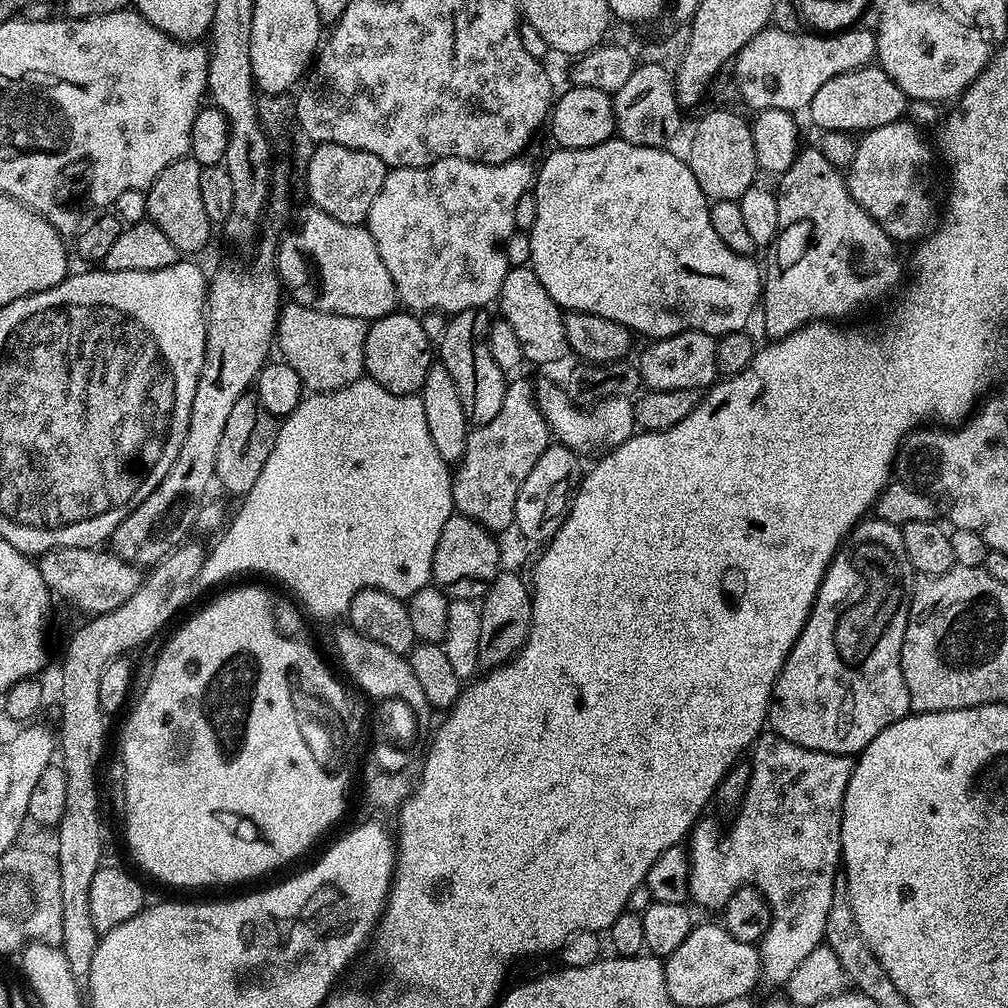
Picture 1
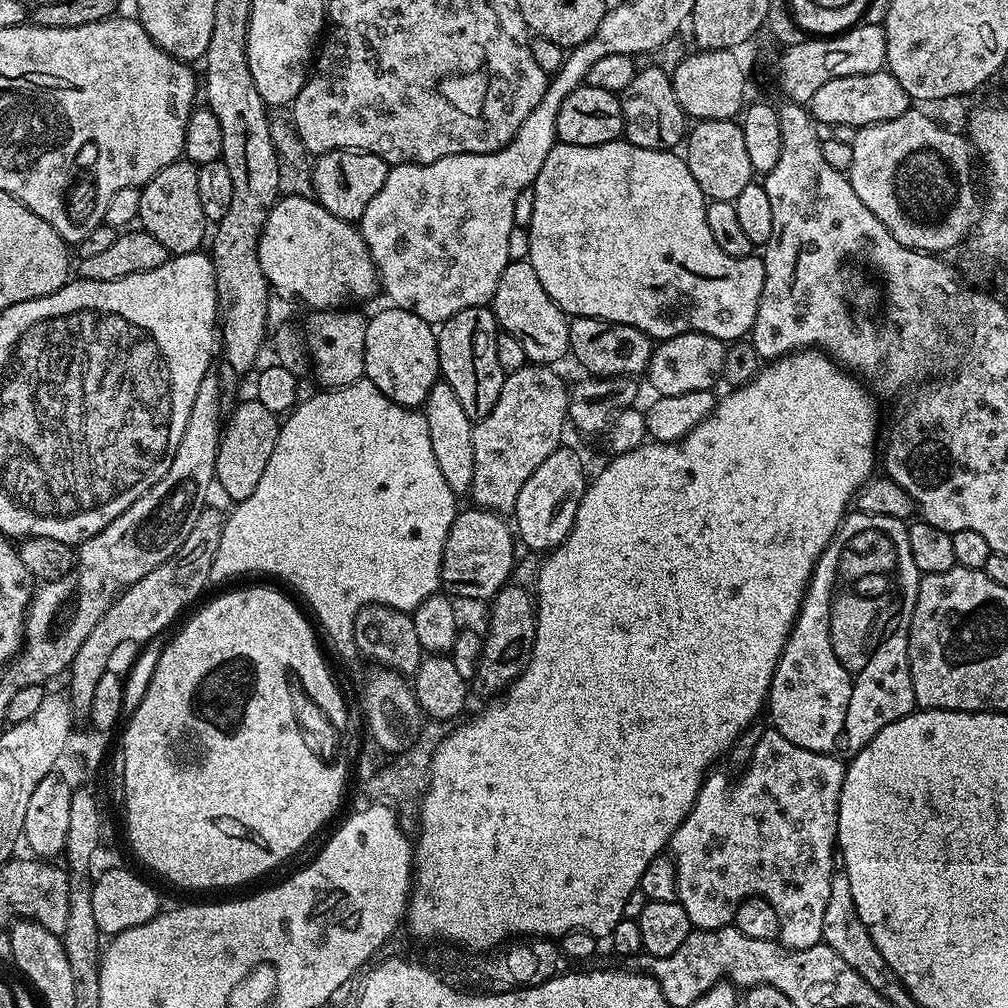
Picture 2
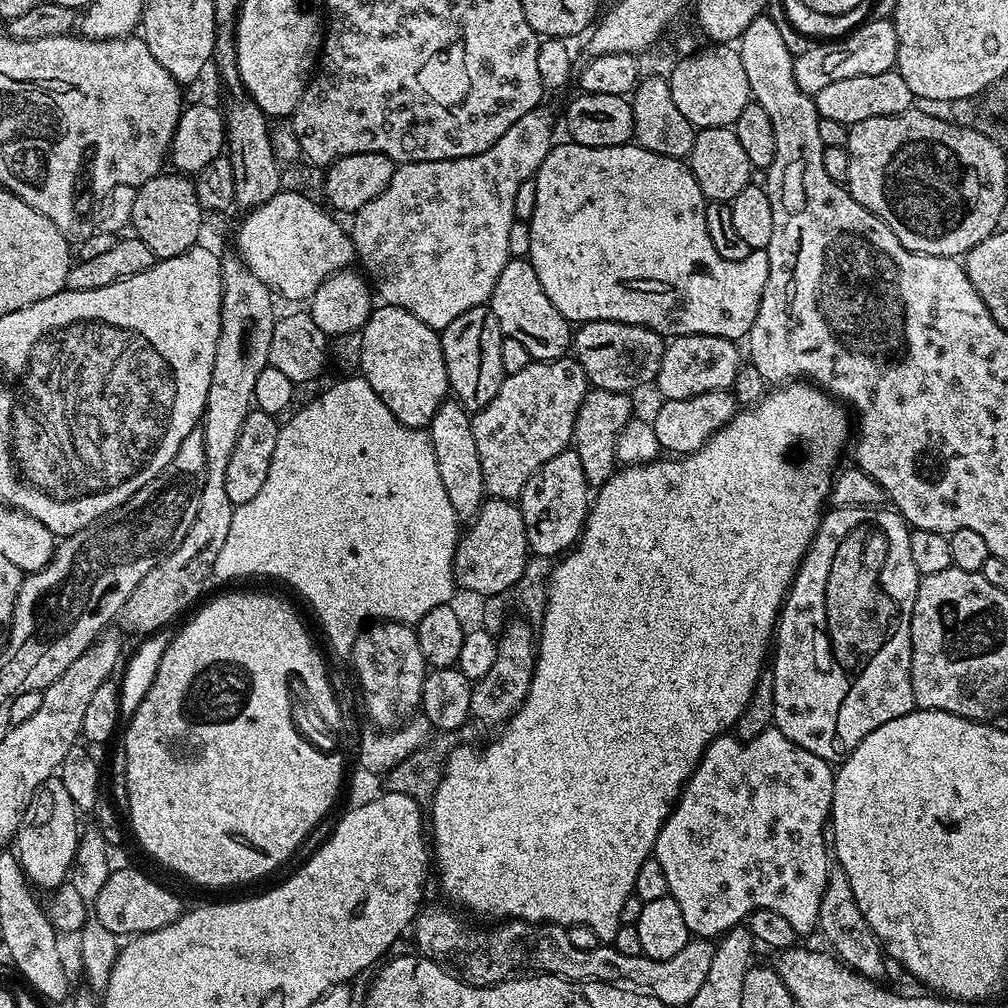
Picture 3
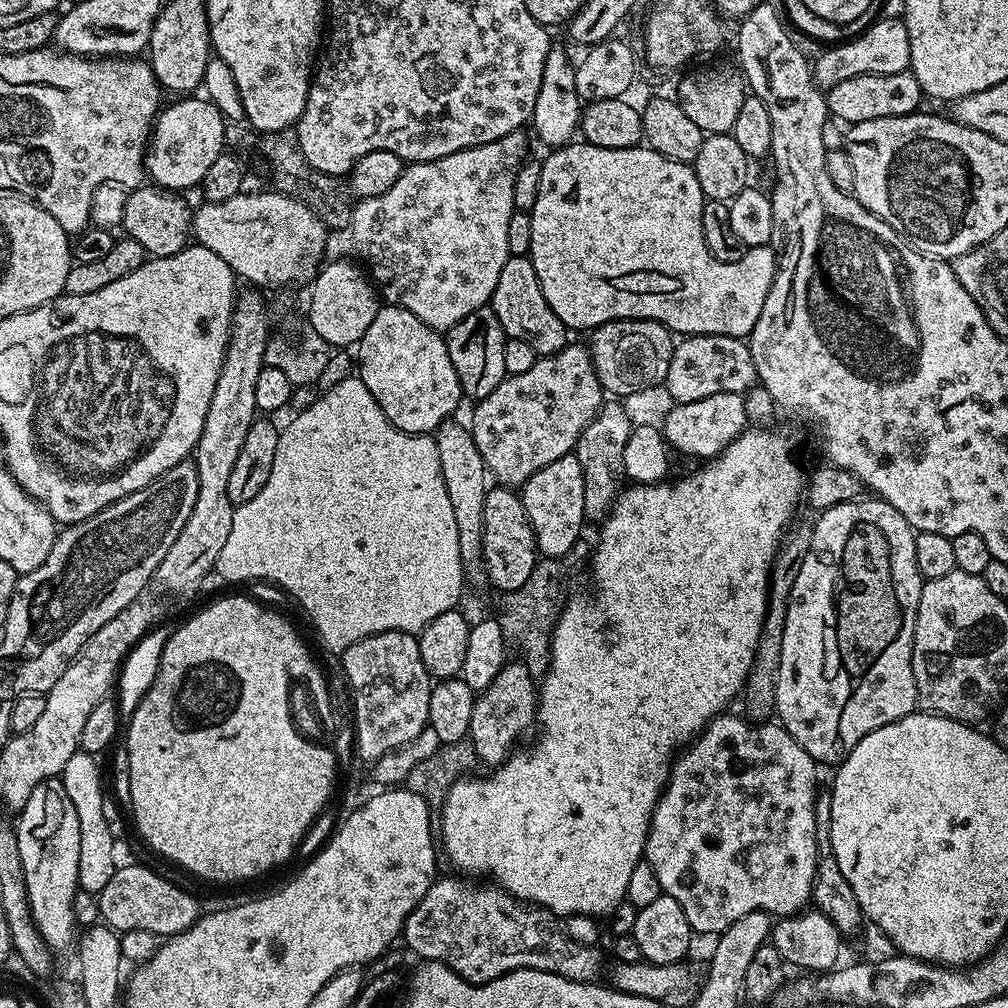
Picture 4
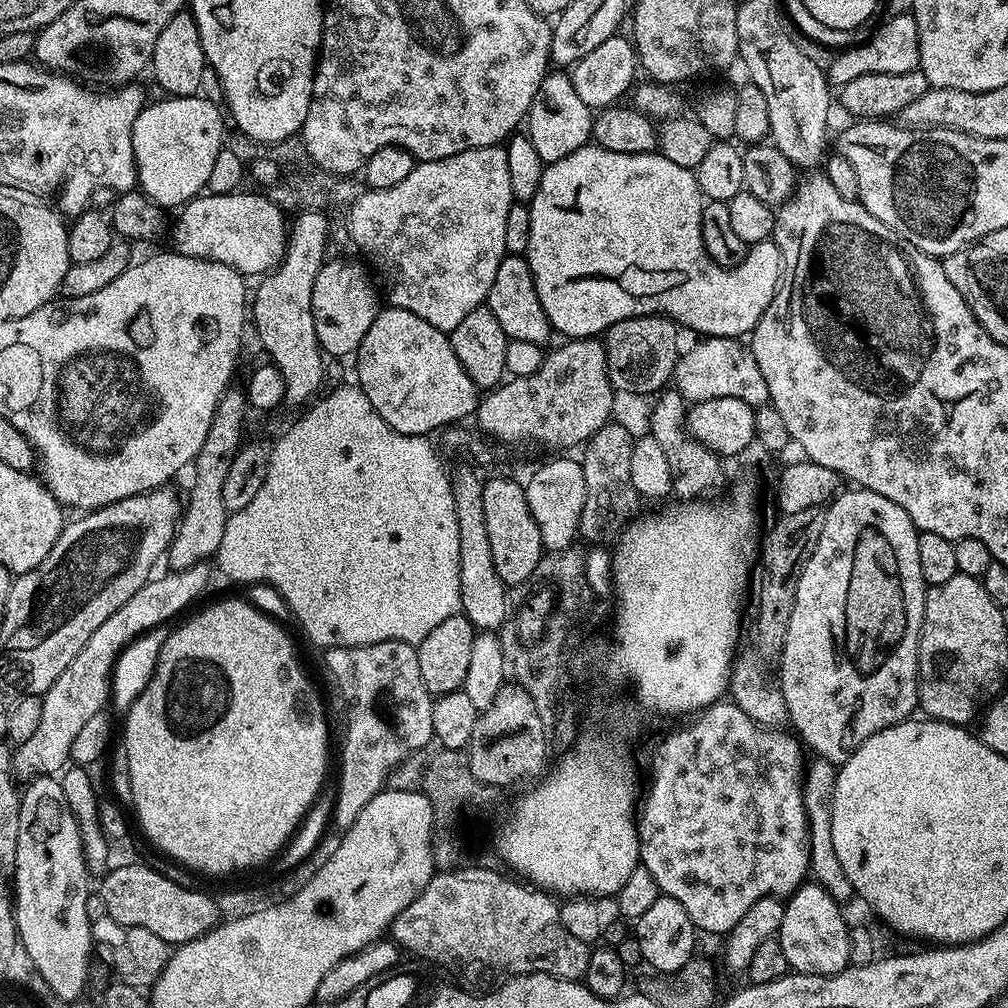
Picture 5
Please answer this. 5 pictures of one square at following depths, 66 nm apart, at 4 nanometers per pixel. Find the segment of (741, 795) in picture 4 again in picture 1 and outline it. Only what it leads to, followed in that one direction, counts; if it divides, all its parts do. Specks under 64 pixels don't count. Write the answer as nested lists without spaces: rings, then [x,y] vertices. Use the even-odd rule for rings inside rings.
[[[768,730],[757,739],[750,752],[752,773],[744,800],[734,813],[736,821],[721,848],[716,848],[716,824],[712,820],[697,819],[686,840],[688,853],[688,894],[697,909],[709,908],[719,913],[729,902],[732,892],[744,885],[752,885],[763,894],[772,912],[769,928],[758,941],[760,974],[763,983],[787,985],[790,974],[814,949],[824,944],[826,914],[834,898],[838,869],[842,864],[842,818],[846,786],[852,777],[854,763],[851,756],[819,752],[786,742],[786,738]]]

